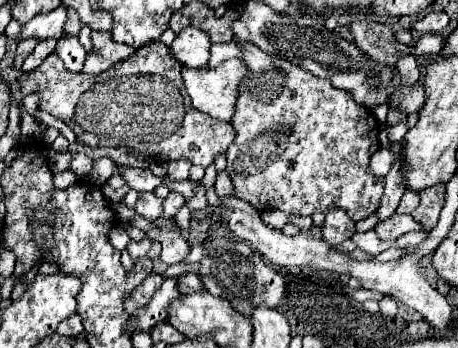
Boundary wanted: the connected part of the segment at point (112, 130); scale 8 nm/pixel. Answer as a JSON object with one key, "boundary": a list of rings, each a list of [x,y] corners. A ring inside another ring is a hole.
{"boundary":[[[161,42],[149,44],[145,48],[139,48],[131,58],[121,60],[113,64],[103,74],[83,74],[83,72],[69,72],[57,54],[51,54],[37,70],[23,74],[19,78],[19,90],[21,94],[37,94],[39,92],[39,110],[45,110],[53,114],[55,118],[63,120],[77,136],[79,142],[85,146],[129,146],[137,152],[147,154],[153,162],[169,162],[187,158],[193,164],[199,164],[207,168],[213,164],[215,156],[225,152],[227,146],[235,140],[233,126],[229,122],[215,120],[211,116],[205,116],[203,112],[197,112],[189,104],[189,96],[185,92],[183,80],[181,80],[181,64],[169,56],[169,48]]]}

